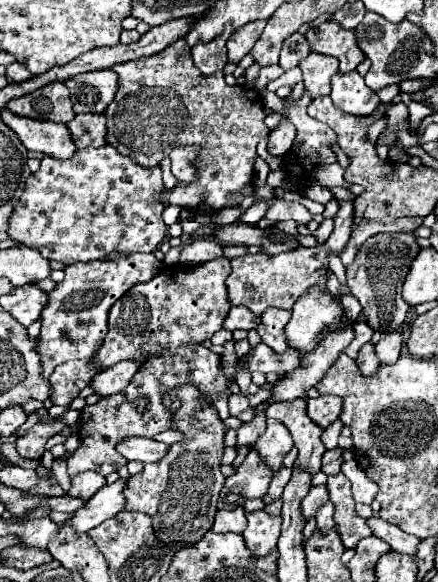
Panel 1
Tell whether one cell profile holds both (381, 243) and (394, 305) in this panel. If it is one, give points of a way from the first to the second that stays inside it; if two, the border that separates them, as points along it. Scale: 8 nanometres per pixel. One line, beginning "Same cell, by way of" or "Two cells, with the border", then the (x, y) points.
Same cell, by way of (385, 275)

